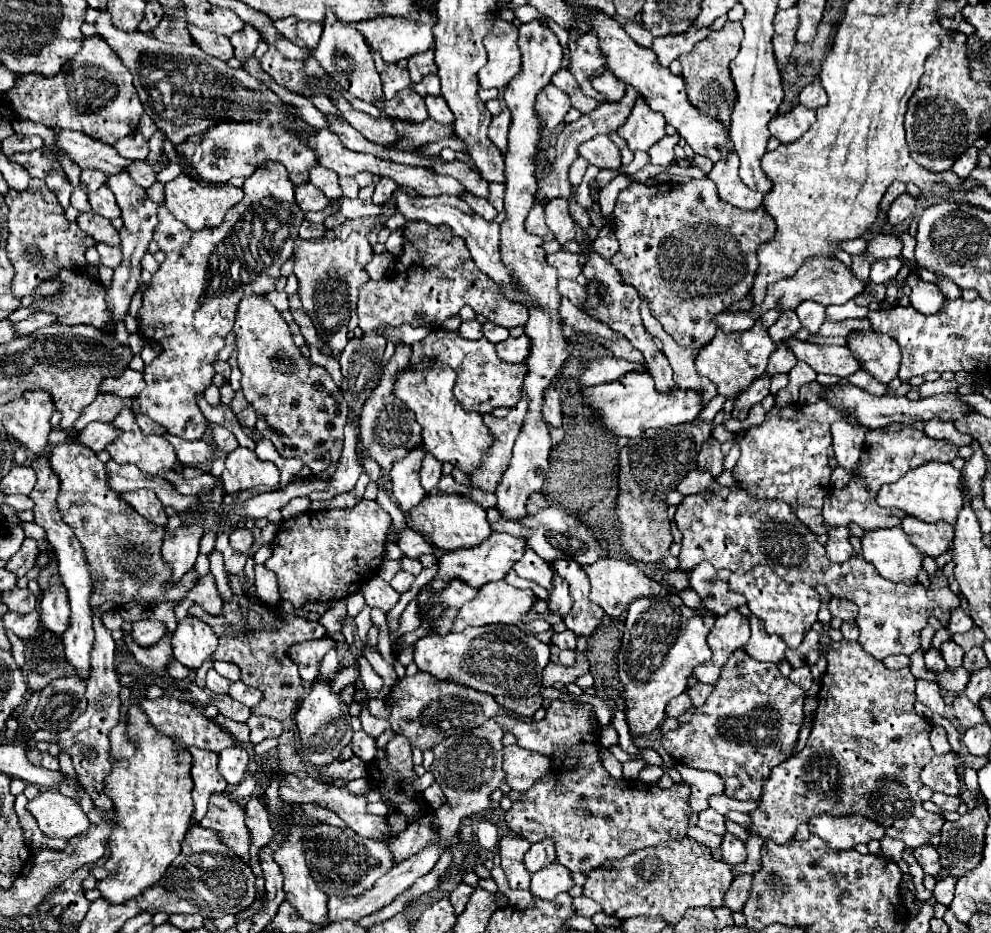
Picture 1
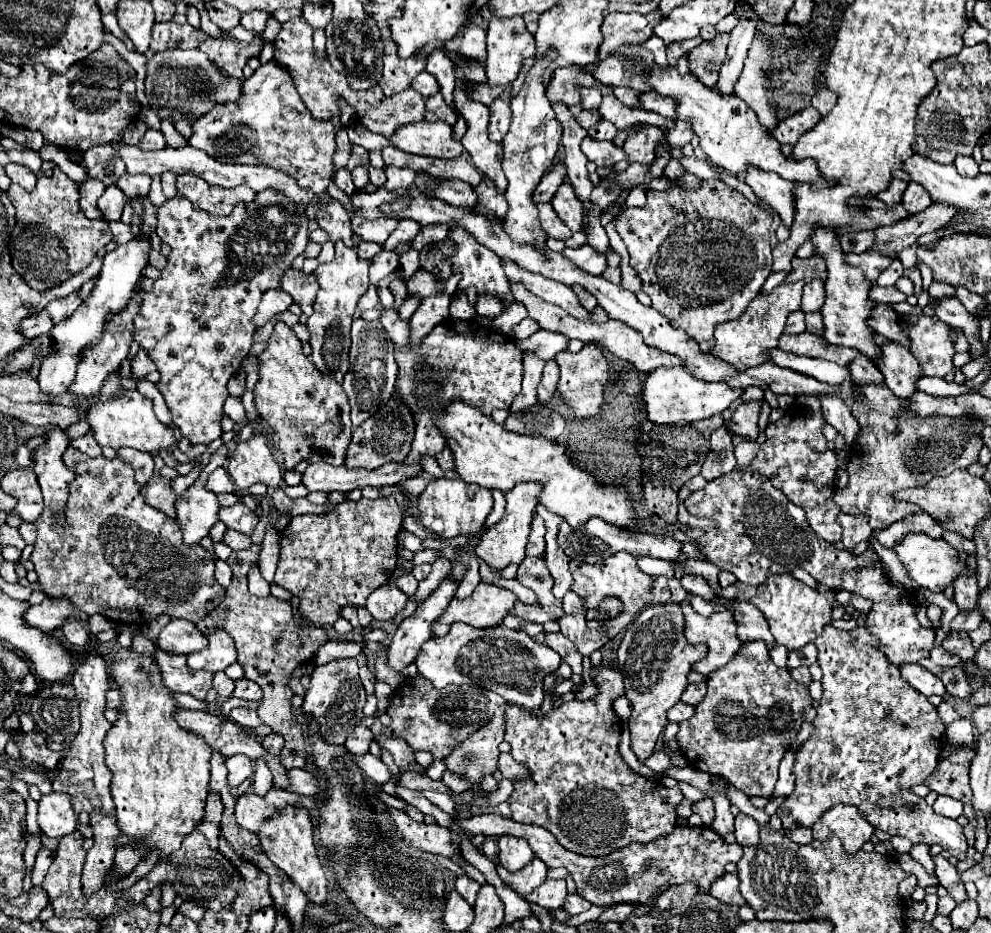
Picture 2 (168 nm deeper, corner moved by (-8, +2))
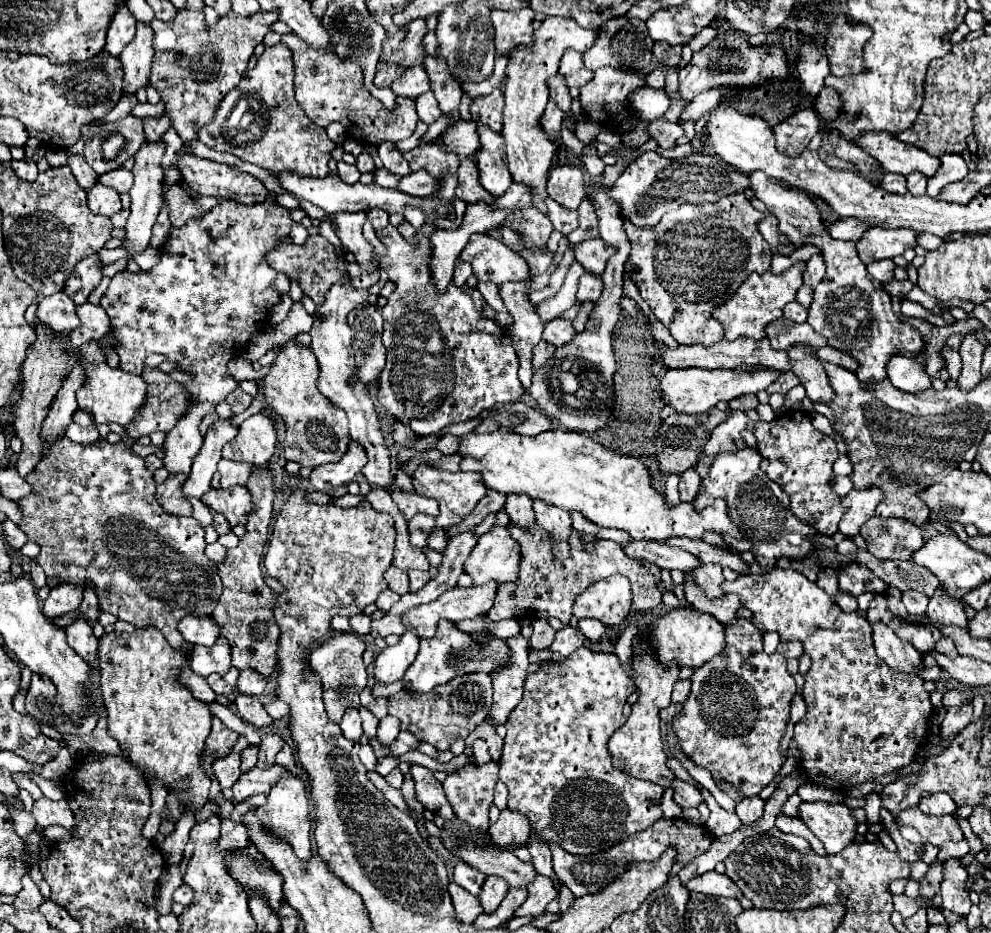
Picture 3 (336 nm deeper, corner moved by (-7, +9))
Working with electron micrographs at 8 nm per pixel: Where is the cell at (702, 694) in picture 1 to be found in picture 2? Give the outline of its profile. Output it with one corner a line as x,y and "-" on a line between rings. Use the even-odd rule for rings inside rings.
701,681
701,683
689,685
689,687
683,691
681,701
683,701
683,703
689,703
689,705
697,705
697,703
701,703
701,701
703,701
705,693
707,693
707,683
705,683
705,681

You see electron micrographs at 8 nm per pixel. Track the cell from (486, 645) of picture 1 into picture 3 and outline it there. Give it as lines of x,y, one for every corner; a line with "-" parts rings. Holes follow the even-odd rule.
440,620
436,636
428,638
428,640
420,640
418,656
404,674
404,682
406,682
404,688
422,694
422,692
430,692
438,684
446,684
448,680
462,676
462,674
470,674
470,672
492,674
492,672
496,672
498,668
502,668
508,662
510,648
504,640
498,640
494,636
490,640
492,642
488,642
488,644
476,644
476,650
474,650
474,636
470,632
456,628
456,624
450,620

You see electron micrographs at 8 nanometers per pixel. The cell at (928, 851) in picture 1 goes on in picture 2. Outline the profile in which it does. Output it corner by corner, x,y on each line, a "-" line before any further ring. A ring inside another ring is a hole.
941,855
939,857
933,857
935,861
935,875
939,879
939,885
947,889
947,893
955,899
955,903
963,903
967,901
967,893
965,893
965,887
963,887
963,881
955,869
955,865
951,865
947,859
943,859

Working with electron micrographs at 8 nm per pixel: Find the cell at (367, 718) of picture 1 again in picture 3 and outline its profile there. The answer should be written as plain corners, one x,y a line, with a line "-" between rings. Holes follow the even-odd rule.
412,764
410,774
412,774
412,780
416,782
416,796
418,796
420,804
424,808
440,814
446,820
454,820
454,812
452,812
452,808
444,796
442,784
434,778
432,770
418,766
418,764

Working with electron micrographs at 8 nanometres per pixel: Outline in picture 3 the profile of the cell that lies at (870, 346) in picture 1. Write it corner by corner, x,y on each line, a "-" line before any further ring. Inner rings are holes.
896,354
894,360
888,362
888,380
902,392
922,392
930,388
930,376
924,366
902,354

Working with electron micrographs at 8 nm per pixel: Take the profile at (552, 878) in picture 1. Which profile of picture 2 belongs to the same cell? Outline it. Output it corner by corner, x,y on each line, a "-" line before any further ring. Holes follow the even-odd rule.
547,879
547,883
541,883
531,895
525,897
525,901
535,903
543,909
557,909
557,907
563,905
565,895
567,895
567,889
565,889
563,879
559,879
559,881

